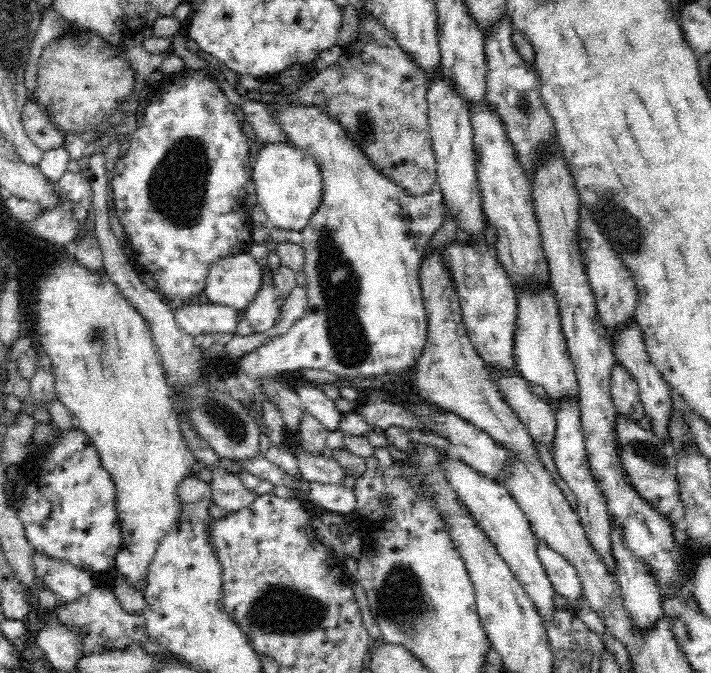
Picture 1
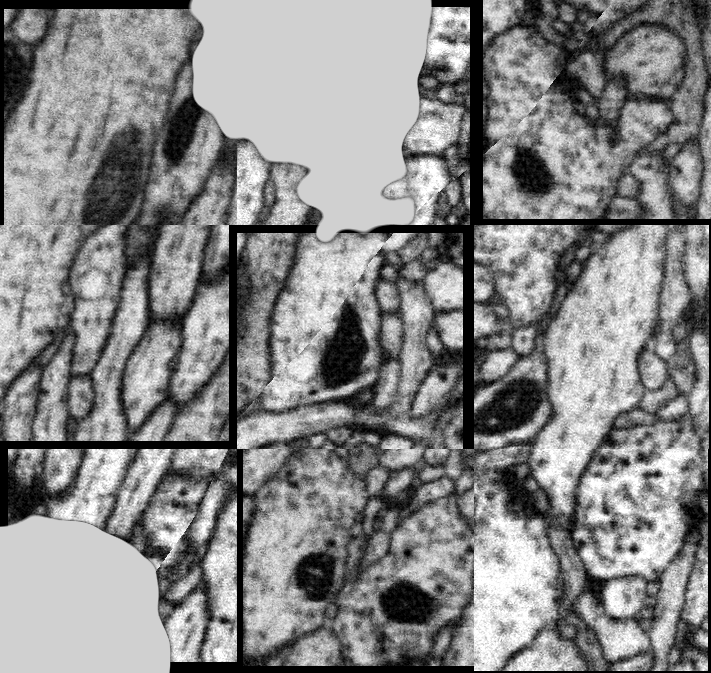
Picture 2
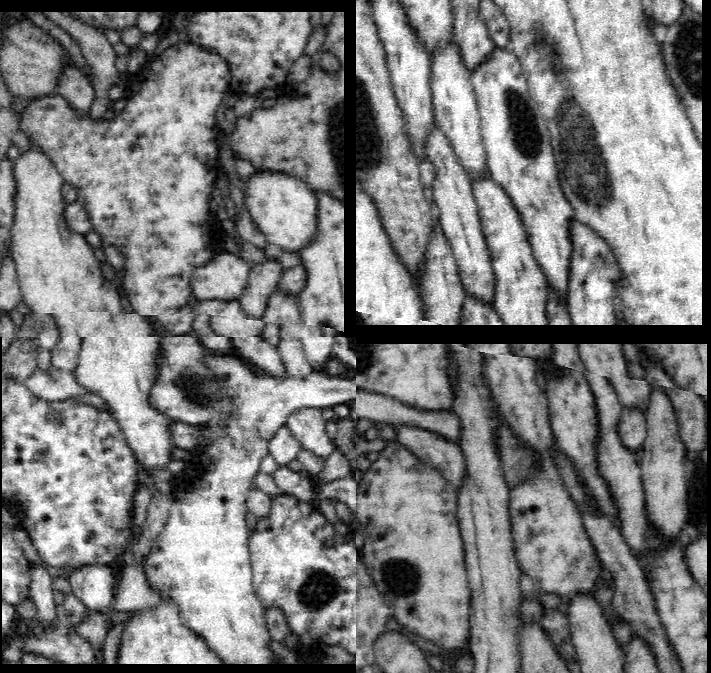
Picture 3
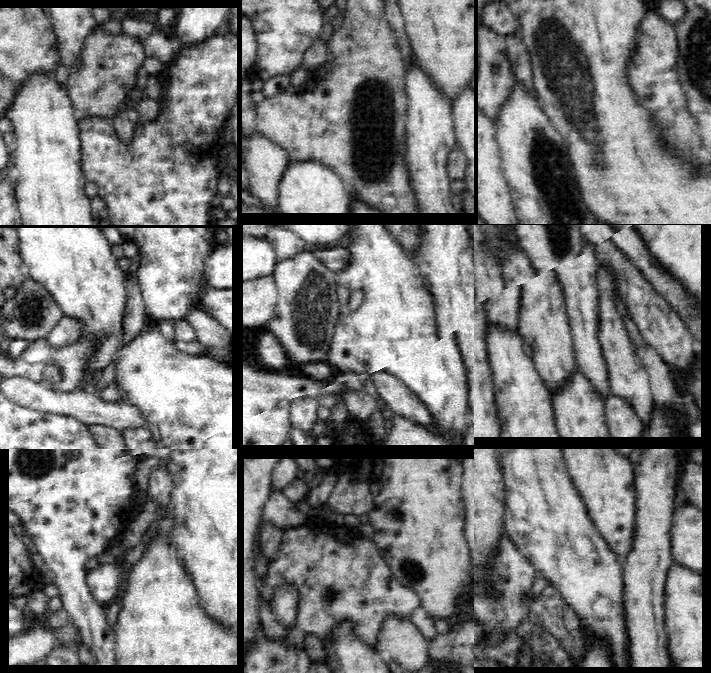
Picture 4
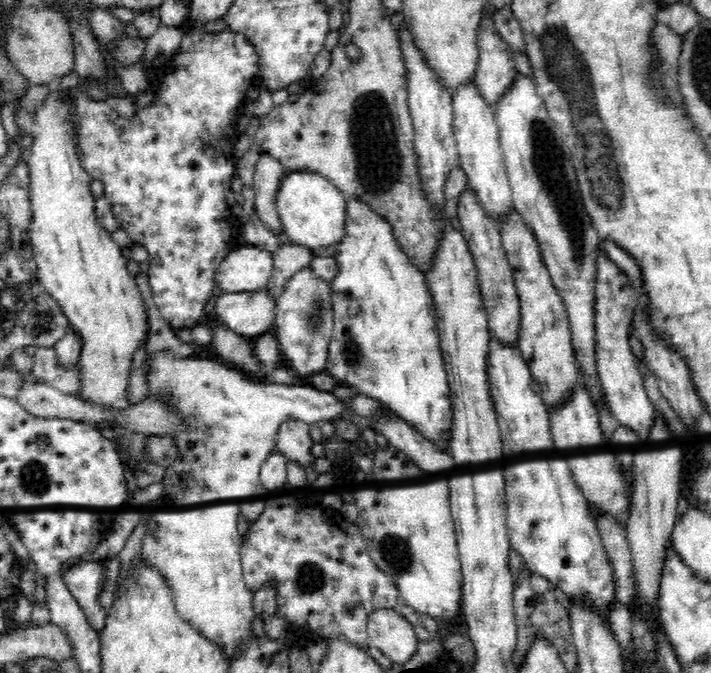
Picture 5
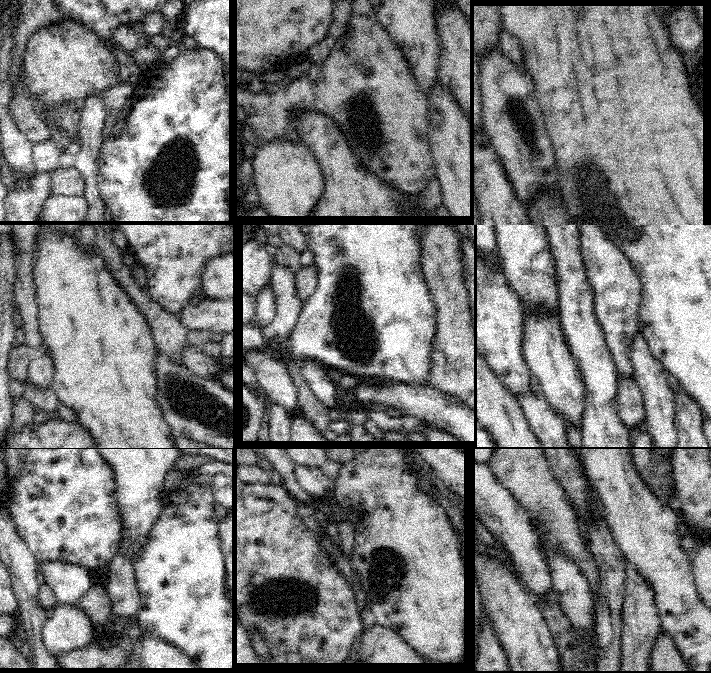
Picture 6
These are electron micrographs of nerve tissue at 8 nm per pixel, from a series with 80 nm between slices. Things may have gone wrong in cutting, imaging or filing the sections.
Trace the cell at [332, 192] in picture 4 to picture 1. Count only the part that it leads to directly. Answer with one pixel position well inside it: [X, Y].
[289, 186]

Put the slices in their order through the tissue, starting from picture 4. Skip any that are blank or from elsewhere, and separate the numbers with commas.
4, 5, 3, 2, 6, 1

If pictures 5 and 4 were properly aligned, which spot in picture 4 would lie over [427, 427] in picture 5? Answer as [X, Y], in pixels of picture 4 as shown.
[438, 401]

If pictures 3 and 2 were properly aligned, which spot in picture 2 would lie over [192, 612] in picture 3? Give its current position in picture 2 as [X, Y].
[520, 625]

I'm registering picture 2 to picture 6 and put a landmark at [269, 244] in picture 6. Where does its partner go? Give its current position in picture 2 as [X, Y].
[429, 269]

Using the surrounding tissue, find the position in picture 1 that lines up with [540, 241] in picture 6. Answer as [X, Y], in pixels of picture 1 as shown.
[537, 243]

